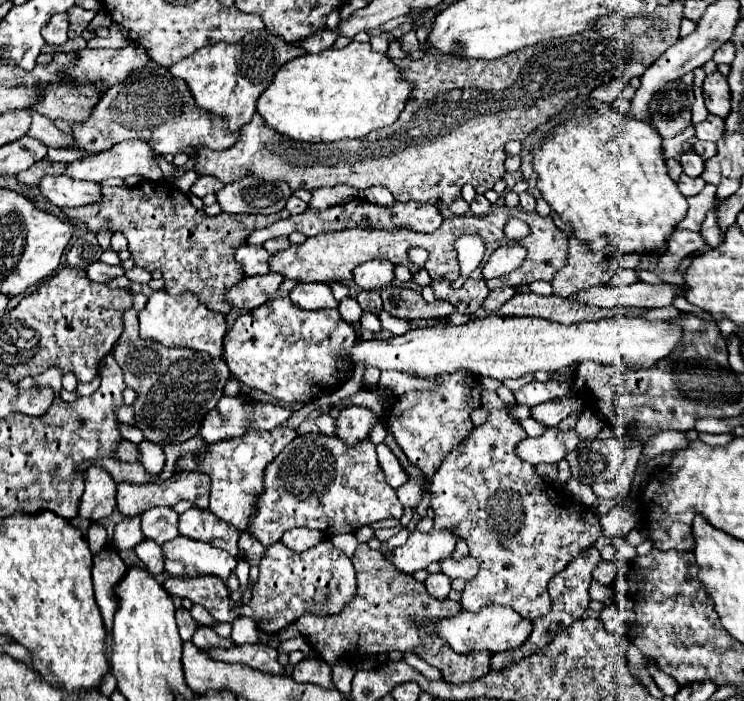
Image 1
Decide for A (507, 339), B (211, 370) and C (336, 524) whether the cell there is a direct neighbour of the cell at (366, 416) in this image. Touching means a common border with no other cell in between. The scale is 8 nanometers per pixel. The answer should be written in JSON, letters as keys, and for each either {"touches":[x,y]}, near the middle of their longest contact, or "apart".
{"A":"apart","B":"apart","C":{"touches":[346,442]}}

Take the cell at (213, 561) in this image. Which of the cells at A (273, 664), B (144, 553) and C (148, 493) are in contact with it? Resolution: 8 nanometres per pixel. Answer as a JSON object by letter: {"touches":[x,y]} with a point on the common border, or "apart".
{"A":"apart","B":{"touches":[163,558]},"C":"apart"}

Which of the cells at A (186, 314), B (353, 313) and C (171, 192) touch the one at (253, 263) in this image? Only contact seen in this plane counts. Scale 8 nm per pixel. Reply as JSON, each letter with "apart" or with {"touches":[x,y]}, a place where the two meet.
{"A":"apart","B":"apart","C":{"touches":[238,262]}}

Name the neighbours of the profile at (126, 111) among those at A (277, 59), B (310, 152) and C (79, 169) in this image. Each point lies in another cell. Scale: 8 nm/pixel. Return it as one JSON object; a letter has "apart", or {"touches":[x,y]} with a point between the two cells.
{"A":{"touches":[197,105]},"B":{"touches":[220,150]},"C":{"touches":[130,139]}}

